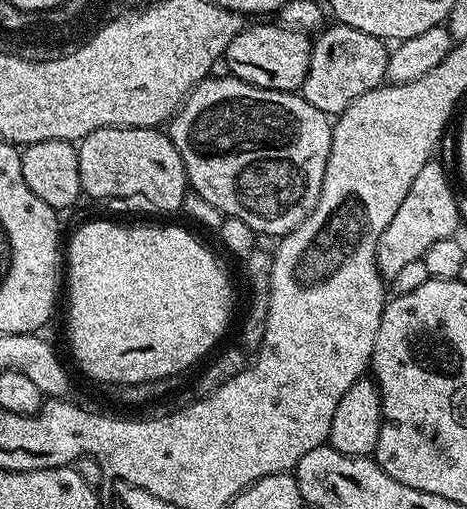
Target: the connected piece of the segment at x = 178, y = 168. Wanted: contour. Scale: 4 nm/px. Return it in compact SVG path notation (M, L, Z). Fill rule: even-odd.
M101 128L77 145L83 193L98 200L139 196L162 212L183 207L188 195L186 167L165 131L158 128Z

